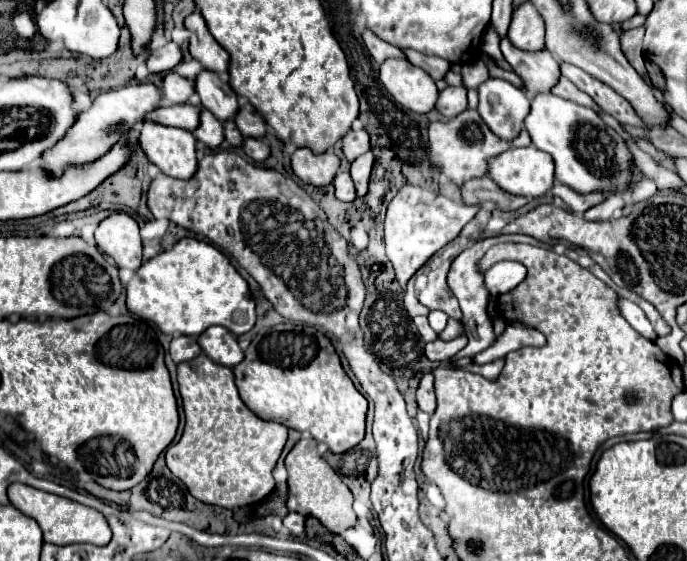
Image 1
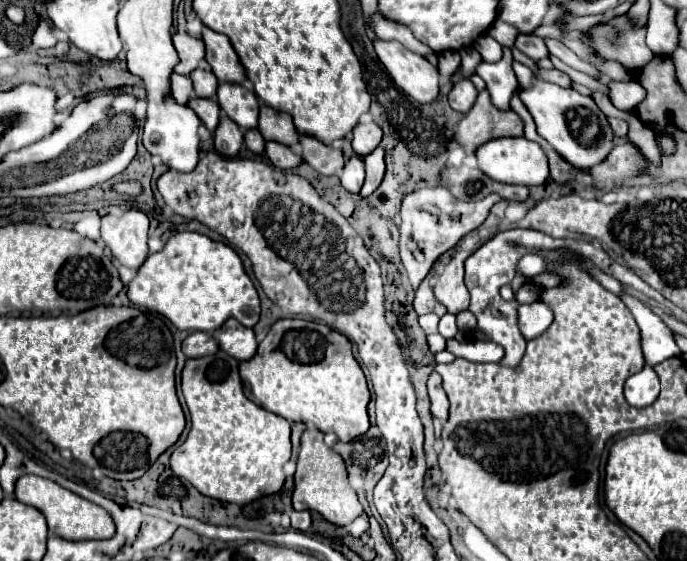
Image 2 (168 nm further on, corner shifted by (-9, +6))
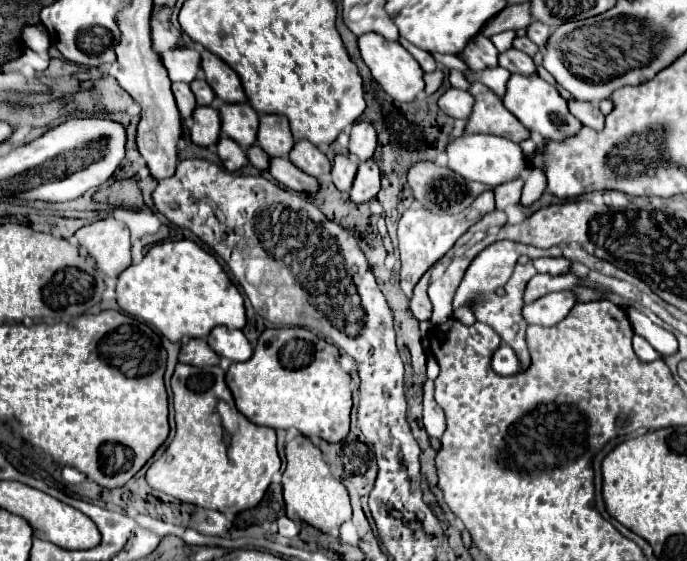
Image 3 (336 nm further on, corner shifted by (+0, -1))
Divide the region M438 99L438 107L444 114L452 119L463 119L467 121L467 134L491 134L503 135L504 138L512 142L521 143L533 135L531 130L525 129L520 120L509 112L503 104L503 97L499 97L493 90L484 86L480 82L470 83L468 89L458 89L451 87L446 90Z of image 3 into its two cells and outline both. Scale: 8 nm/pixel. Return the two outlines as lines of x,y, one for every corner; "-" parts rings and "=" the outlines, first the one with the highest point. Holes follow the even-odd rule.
480,82
470,83
467,90
475,98
475,103
465,133
503,135
516,143
533,136
531,130
525,129
520,120
505,108
503,97
493,90
=
451,87
438,99
438,107
444,114
452,119
463,119
467,121
474,107
475,98
467,89

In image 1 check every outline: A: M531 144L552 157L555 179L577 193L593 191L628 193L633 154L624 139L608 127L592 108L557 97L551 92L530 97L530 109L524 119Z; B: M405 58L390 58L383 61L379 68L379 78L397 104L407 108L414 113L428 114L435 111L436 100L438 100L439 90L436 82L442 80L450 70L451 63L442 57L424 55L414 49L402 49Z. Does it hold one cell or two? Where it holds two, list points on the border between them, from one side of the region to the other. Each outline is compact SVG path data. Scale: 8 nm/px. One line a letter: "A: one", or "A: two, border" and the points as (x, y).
A: one
B: two, border (404, 58), (422, 68), (435, 82)

